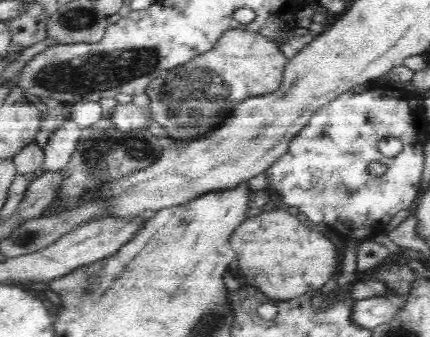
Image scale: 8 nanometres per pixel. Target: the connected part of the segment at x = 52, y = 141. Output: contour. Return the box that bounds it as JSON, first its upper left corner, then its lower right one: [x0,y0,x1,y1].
[41,117,81,170]

